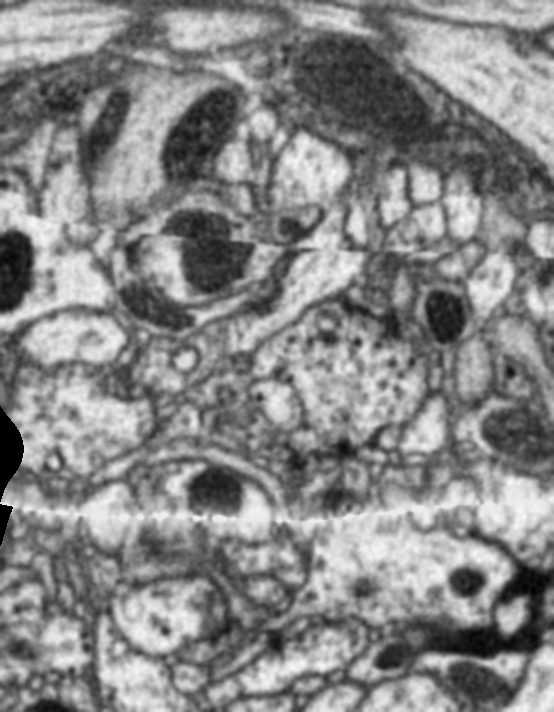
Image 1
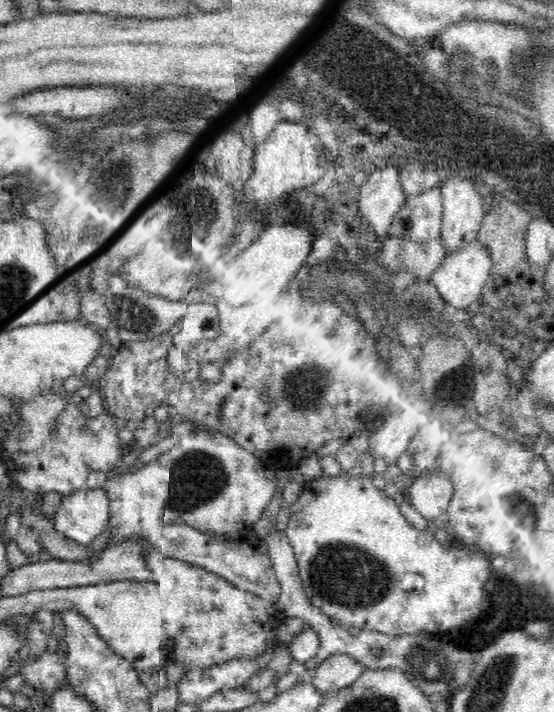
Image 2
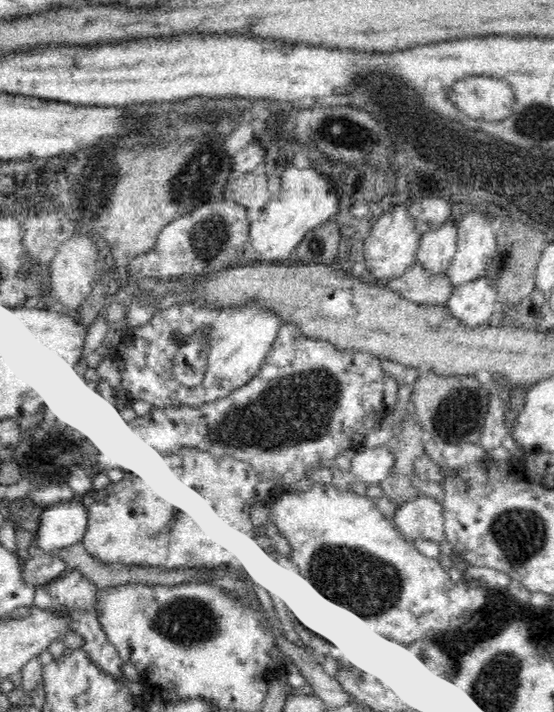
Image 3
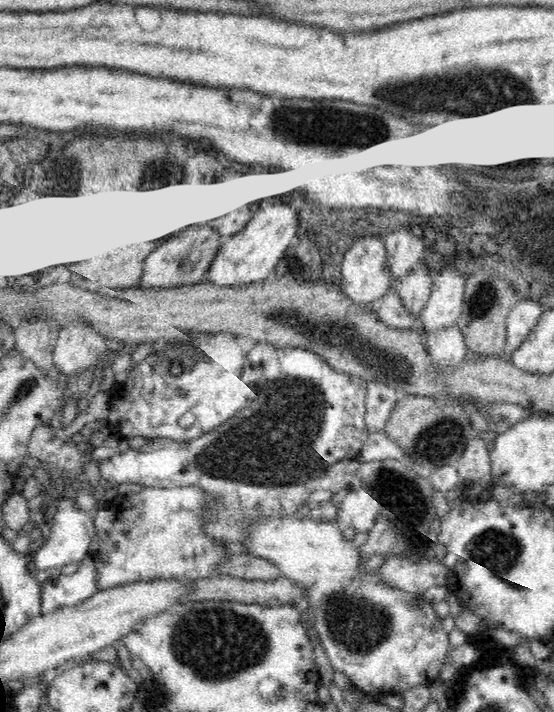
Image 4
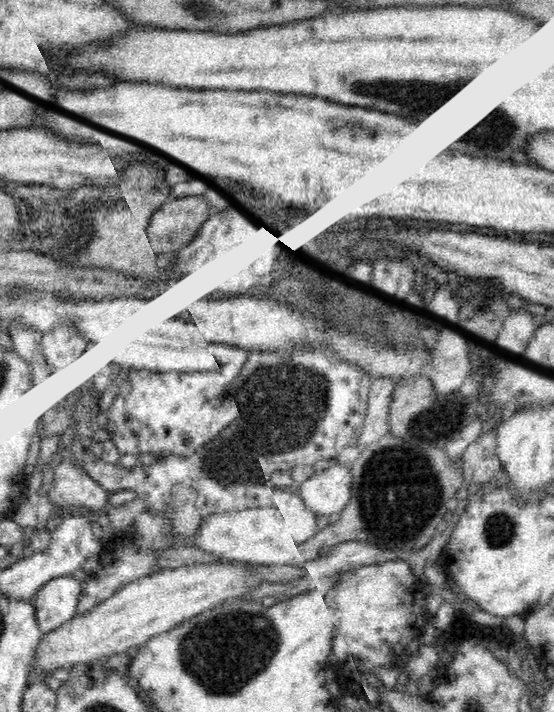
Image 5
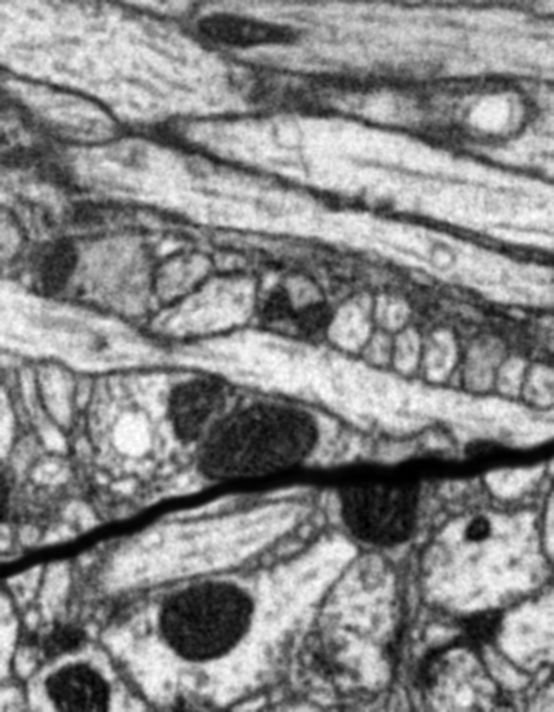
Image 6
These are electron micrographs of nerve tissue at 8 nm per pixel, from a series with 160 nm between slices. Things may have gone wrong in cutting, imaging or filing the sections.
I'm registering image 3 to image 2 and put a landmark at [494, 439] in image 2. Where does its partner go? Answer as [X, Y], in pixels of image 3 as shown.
[506, 459]

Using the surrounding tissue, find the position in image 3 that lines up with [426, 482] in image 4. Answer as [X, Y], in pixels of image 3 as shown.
[435, 465]

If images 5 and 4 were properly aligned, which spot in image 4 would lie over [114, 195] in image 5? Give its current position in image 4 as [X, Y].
[91, 163]

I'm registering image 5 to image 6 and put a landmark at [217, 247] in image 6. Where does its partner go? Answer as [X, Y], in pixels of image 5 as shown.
[208, 201]

